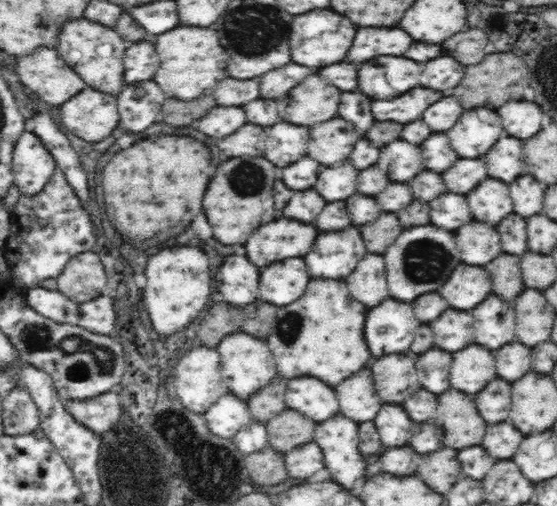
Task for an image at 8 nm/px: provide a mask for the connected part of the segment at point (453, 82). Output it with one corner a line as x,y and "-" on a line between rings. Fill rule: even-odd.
441,56
435,60
429,60
423,66
423,76
421,76
421,84
425,88
433,88
433,90
447,90
447,88
455,88
461,78
463,78
465,68
453,60
451,56

